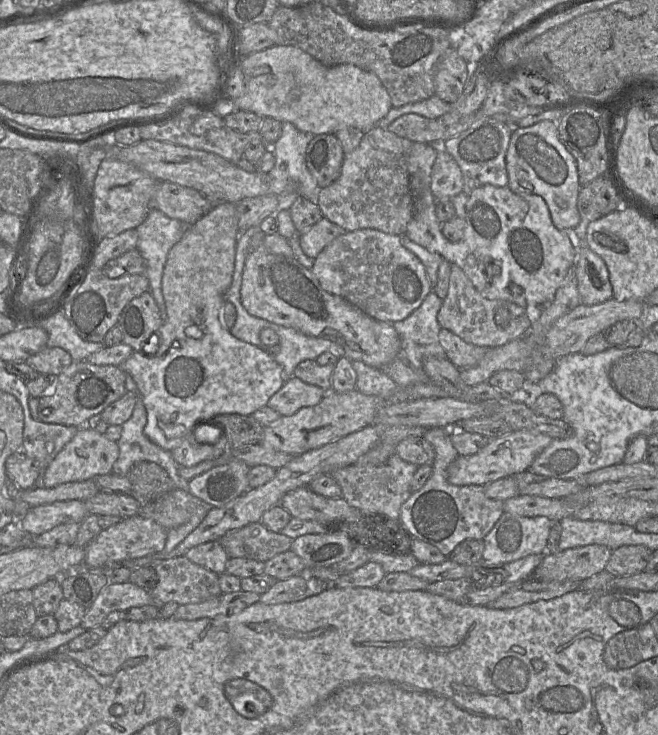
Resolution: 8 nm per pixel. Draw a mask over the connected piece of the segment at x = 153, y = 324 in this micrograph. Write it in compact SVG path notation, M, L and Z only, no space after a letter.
M150 291L144 292L139 297L132 299L123 309L117 326L122 332L122 343L129 345L134 352L142 351L150 336L157 335L159 338L159 330L162 327L162 317L155 299Z

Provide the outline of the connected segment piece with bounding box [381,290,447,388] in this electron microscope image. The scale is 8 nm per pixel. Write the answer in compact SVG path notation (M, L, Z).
M432 290L421 305L409 316L393 323L393 327L401 339L401 350L396 358L381 370L394 380L398 388L406 388L414 384L431 383L430 378L423 370L424 359L428 357L447 358L438 337L441 327L437 321L437 315L441 305L442 300Z

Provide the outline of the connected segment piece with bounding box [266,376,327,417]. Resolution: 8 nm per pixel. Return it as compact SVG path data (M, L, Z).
M292 376L270 397L266 406L278 412L280 416L288 417L302 408L316 405L326 393L321 388Z

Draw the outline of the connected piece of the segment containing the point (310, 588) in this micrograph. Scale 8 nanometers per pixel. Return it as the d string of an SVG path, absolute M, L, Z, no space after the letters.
M297 575L286 580L272 580L269 589L260 595L264 604L281 604L303 600L321 593L328 585L315 577Z

